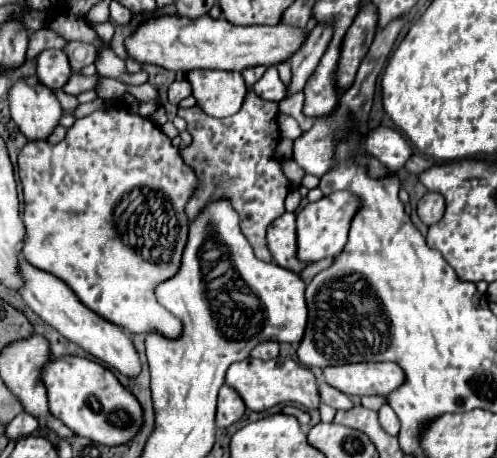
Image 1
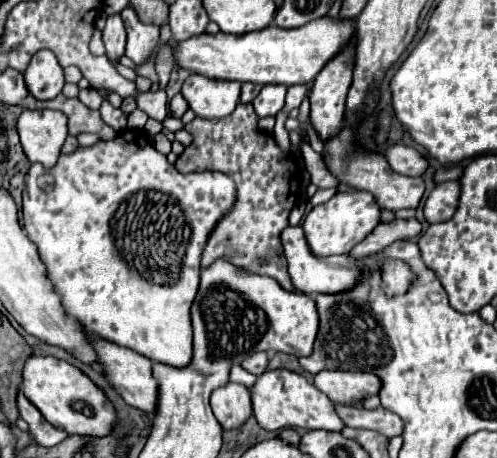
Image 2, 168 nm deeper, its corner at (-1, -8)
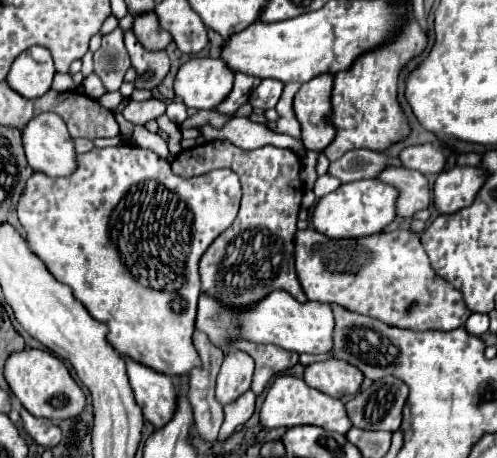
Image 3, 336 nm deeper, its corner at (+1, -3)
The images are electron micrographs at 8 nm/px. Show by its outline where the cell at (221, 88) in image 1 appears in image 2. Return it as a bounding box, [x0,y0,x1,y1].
[182,74,240,118]

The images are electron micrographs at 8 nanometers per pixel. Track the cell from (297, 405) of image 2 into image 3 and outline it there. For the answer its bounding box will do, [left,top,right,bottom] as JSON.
[260,373,352,435]

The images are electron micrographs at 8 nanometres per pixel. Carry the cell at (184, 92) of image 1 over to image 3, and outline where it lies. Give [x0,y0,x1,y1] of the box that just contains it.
[166,99,188,123]

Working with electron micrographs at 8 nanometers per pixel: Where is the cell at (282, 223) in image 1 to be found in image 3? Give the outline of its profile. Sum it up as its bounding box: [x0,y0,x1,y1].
[294,229,470,331]

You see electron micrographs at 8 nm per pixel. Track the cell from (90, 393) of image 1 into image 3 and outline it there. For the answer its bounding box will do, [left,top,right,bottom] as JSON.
[4,349,86,423]

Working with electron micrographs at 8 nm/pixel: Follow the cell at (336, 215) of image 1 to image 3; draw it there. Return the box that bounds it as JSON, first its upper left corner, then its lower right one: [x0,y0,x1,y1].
[312,179,396,239]

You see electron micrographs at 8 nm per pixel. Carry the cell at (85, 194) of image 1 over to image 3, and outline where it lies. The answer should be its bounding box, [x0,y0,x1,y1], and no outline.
[18,145,240,375]

